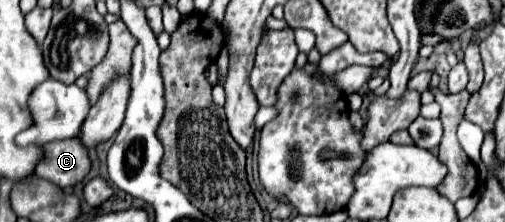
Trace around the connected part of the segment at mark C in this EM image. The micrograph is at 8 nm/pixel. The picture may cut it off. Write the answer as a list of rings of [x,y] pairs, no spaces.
[[[78,138],[54,140],[44,144],[46,158],[38,164],[36,176],[54,182],[60,188],[74,186],[90,172],[88,148]]]

